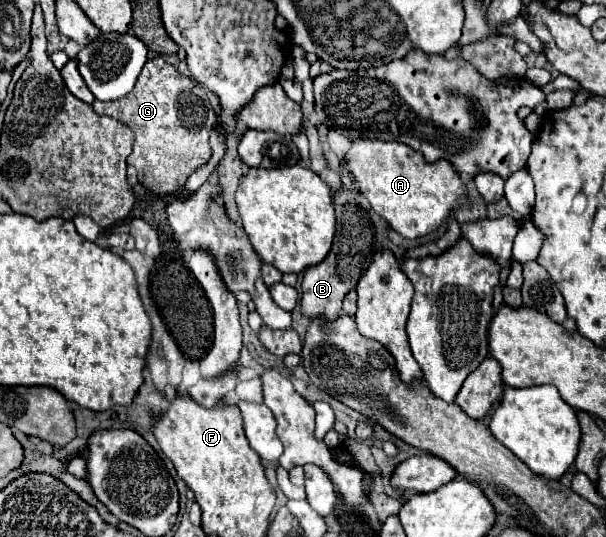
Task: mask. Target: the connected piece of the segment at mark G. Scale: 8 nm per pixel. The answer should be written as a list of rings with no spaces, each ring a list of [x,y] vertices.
[[[162,58],[148,60],[140,72],[134,90],[120,102],[98,102],[92,108],[98,114],[110,116],[126,124],[134,132],[132,154],[128,166],[138,170],[140,184],[154,194],[168,194],[188,182],[188,176],[206,164],[212,156],[210,130],[214,110],[204,88],[188,76],[182,76],[172,64]]]

